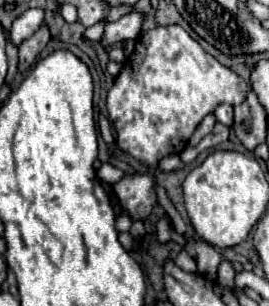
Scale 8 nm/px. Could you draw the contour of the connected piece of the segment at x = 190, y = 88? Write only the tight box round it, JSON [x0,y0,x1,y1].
[107,25,247,221]

